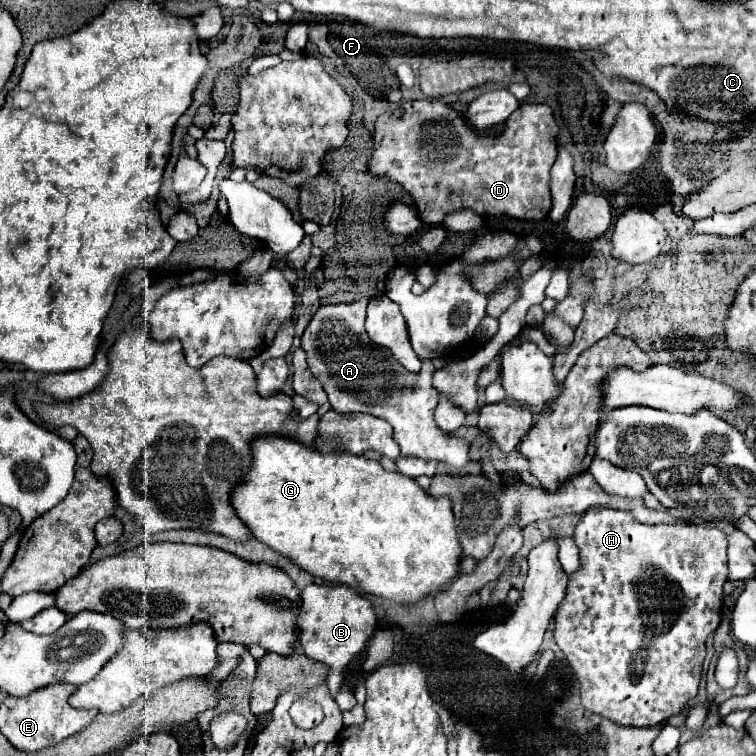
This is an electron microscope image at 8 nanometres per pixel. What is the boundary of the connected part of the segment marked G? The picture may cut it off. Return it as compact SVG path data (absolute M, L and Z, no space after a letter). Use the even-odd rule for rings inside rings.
M260 435L254 441L252 473L250 473L250 477L246 477L244 485L240 485L238 489L232 491L232 503L234 503L234 509L238 511L238 517L242 517L242 521L254 533L254 539L258 539L258 541L266 543L270 549L290 557L296 565L300 565L310 575L322 577L322 579L332 581L332 583L344 583L348 587L362 589L364 593L378 595L378 597L390 599L390 601L400 603L400 605L414 605L414 603L422 601L424 597L430 597L434 591L438 591L438 587L450 585L460 573L462 547L458 545L458 533L454 529L454 513L452 513L450 499L448 497L440 497L440 499L430 497L414 479L410 479L406 475L390 473L390 471L382 469L382 465L378 461L370 461L364 457L348 455L348 453L342 453L338 457L336 455L322 455L320 451L312 451L310 447L304 447L302 443L296 443L296 441L280 437L280 435L272 435L272 437Z

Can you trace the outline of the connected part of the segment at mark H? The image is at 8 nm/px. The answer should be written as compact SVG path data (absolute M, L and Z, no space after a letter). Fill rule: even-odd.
M590 507L574 529L574 541L580 549L580 569L570 575L568 593L554 615L554 639L580 681L582 705L618 725L660 725L698 693L704 643L720 623L728 539L716 527L642 525L626 511Z

